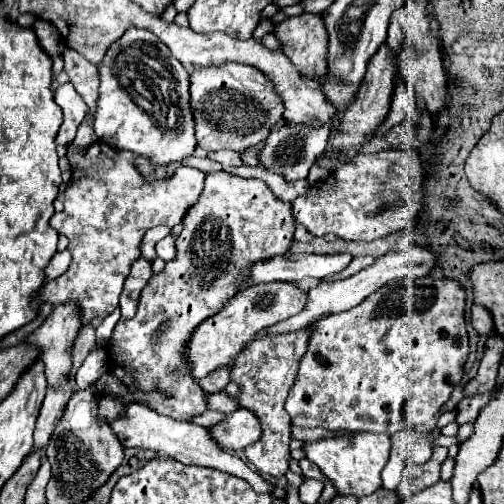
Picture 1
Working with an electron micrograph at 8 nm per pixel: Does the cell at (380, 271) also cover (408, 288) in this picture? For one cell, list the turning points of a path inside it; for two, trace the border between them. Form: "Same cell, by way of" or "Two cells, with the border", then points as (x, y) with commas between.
Two cells, with the border (343, 311), (359, 305), (374, 291), (377, 291), (380, 287), (387, 285), (393, 280), (425, 277), (432, 274)

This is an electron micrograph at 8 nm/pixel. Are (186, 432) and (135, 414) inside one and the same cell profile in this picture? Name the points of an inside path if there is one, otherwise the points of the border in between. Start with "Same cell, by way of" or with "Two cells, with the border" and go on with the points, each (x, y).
Same cell, by way of (161, 426)

